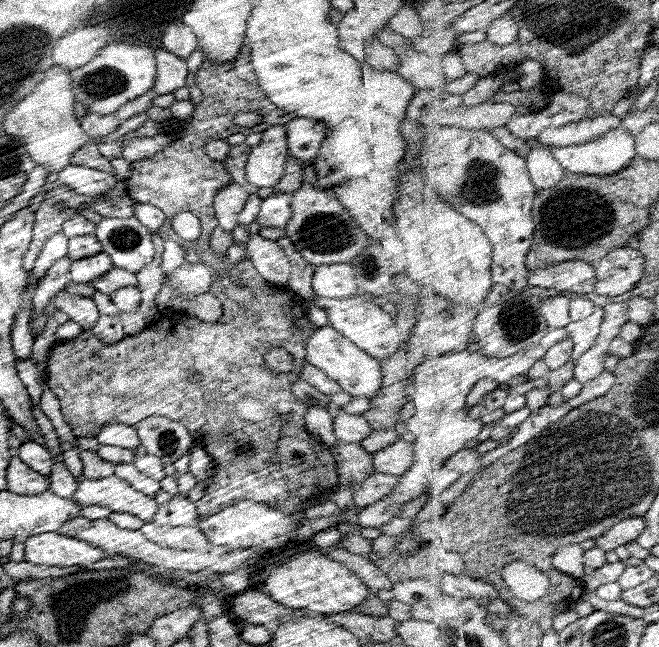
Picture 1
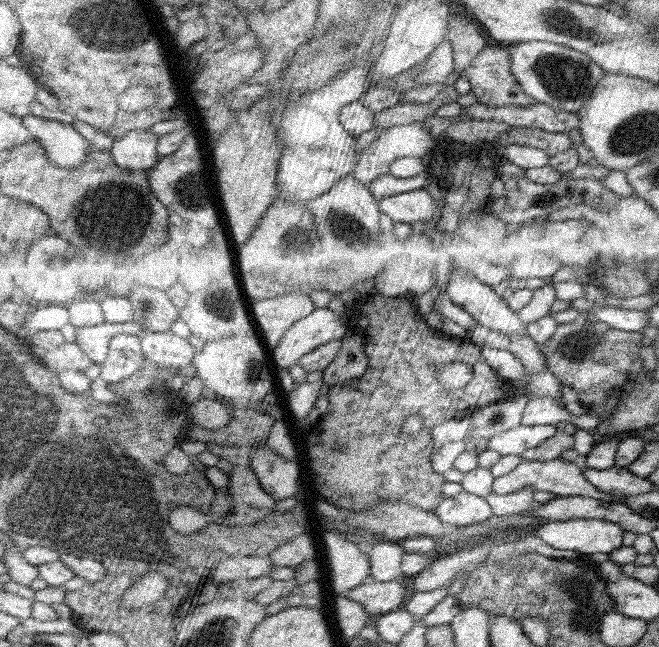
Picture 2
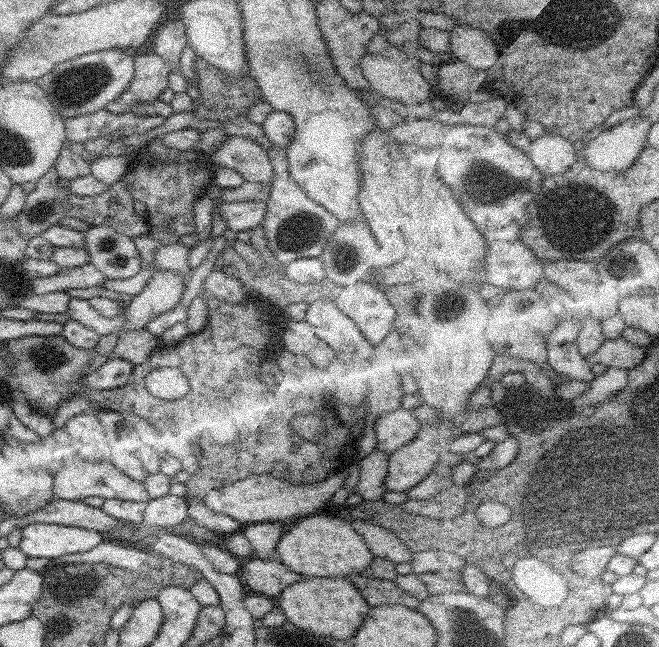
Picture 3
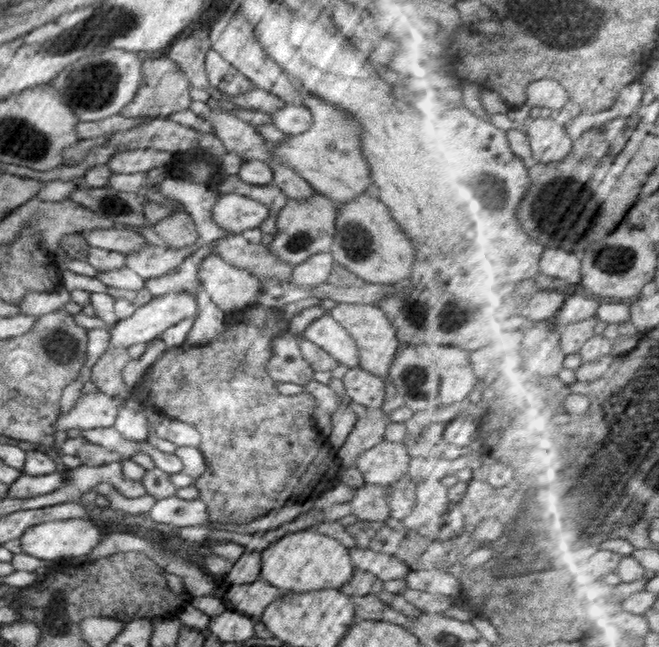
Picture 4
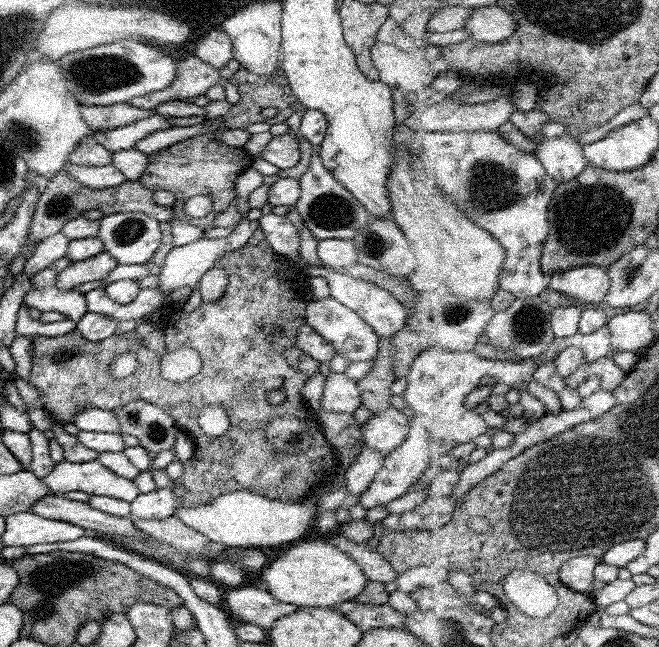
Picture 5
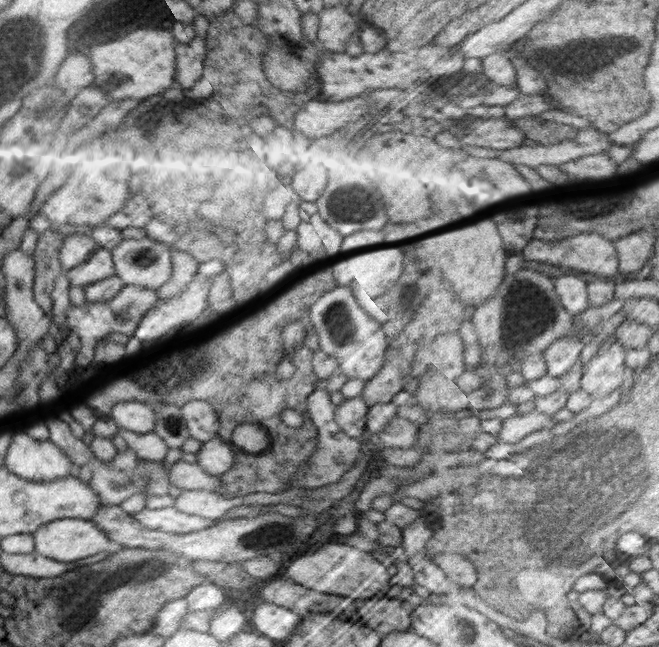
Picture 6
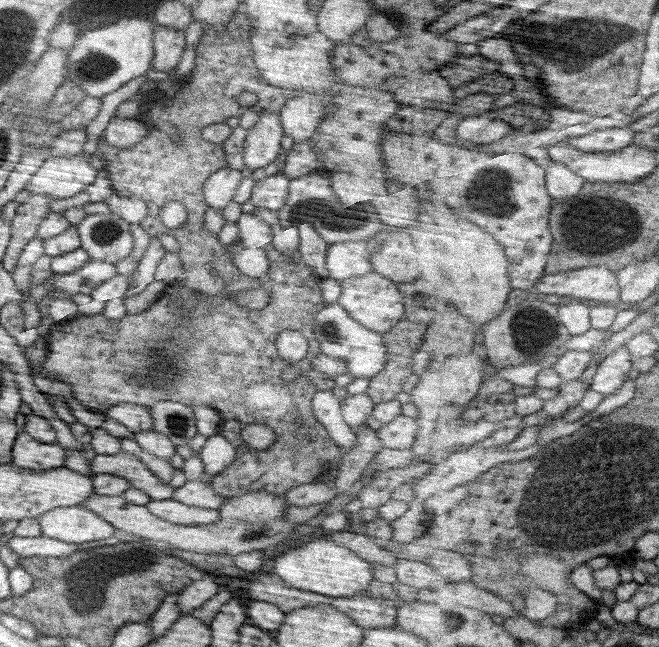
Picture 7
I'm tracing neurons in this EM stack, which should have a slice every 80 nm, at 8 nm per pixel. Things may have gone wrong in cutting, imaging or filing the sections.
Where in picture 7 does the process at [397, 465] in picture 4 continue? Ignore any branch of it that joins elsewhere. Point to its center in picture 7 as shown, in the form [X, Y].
[400, 434]

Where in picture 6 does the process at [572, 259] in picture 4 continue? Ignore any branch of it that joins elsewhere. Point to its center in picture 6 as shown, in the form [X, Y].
[591, 254]

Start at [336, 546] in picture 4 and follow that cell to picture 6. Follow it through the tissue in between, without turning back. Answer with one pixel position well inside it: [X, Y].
[338, 571]

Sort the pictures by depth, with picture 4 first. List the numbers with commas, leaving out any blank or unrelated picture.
4, 2, 3, 5, 1, 7, 6

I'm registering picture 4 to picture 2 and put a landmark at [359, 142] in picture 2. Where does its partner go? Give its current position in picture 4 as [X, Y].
[295, 147]

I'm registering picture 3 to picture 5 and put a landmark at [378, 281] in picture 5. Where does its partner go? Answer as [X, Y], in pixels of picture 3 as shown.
[368, 277]

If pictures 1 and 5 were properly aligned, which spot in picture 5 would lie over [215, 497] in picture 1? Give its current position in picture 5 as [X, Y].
[206, 490]

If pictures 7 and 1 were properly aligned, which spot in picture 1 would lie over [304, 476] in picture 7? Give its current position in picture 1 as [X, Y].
[296, 494]

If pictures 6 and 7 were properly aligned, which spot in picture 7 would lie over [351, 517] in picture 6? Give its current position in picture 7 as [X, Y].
[344, 518]

